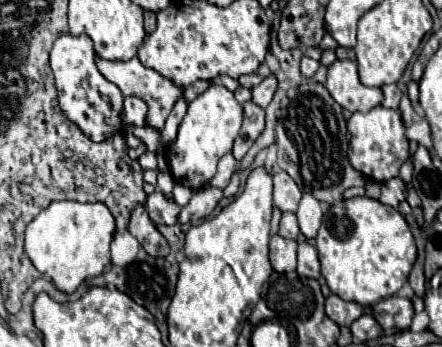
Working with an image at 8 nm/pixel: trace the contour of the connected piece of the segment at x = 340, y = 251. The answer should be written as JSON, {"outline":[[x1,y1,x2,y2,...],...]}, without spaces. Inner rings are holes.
{"outline":[[374,198,340,200,322,218,316,250,332,294,362,306,394,296,406,282,416,260,416,242,404,216]]}

